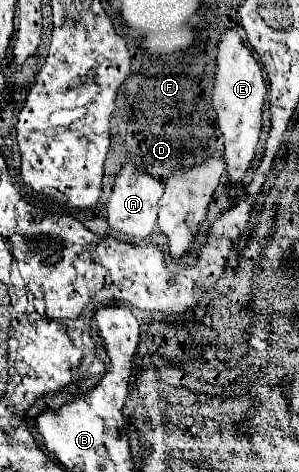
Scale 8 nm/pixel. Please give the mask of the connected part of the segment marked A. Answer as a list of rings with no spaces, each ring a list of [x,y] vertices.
[[[126,164],[120,174],[116,176],[114,190],[108,198],[108,224],[112,230],[124,234],[130,240],[142,240],[150,236],[156,228],[158,220],[158,210],[160,210],[160,196],[164,192],[164,184],[152,178],[150,174],[136,170],[134,164]]]

